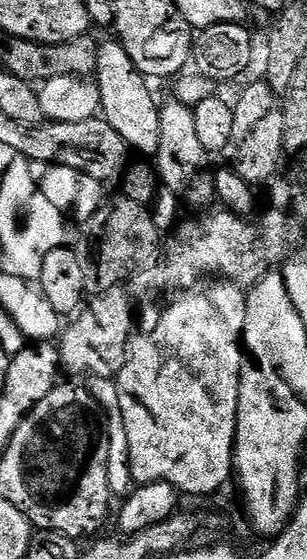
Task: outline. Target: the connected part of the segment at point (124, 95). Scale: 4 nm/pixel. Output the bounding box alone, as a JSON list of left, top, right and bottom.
[95,40,161,156]

